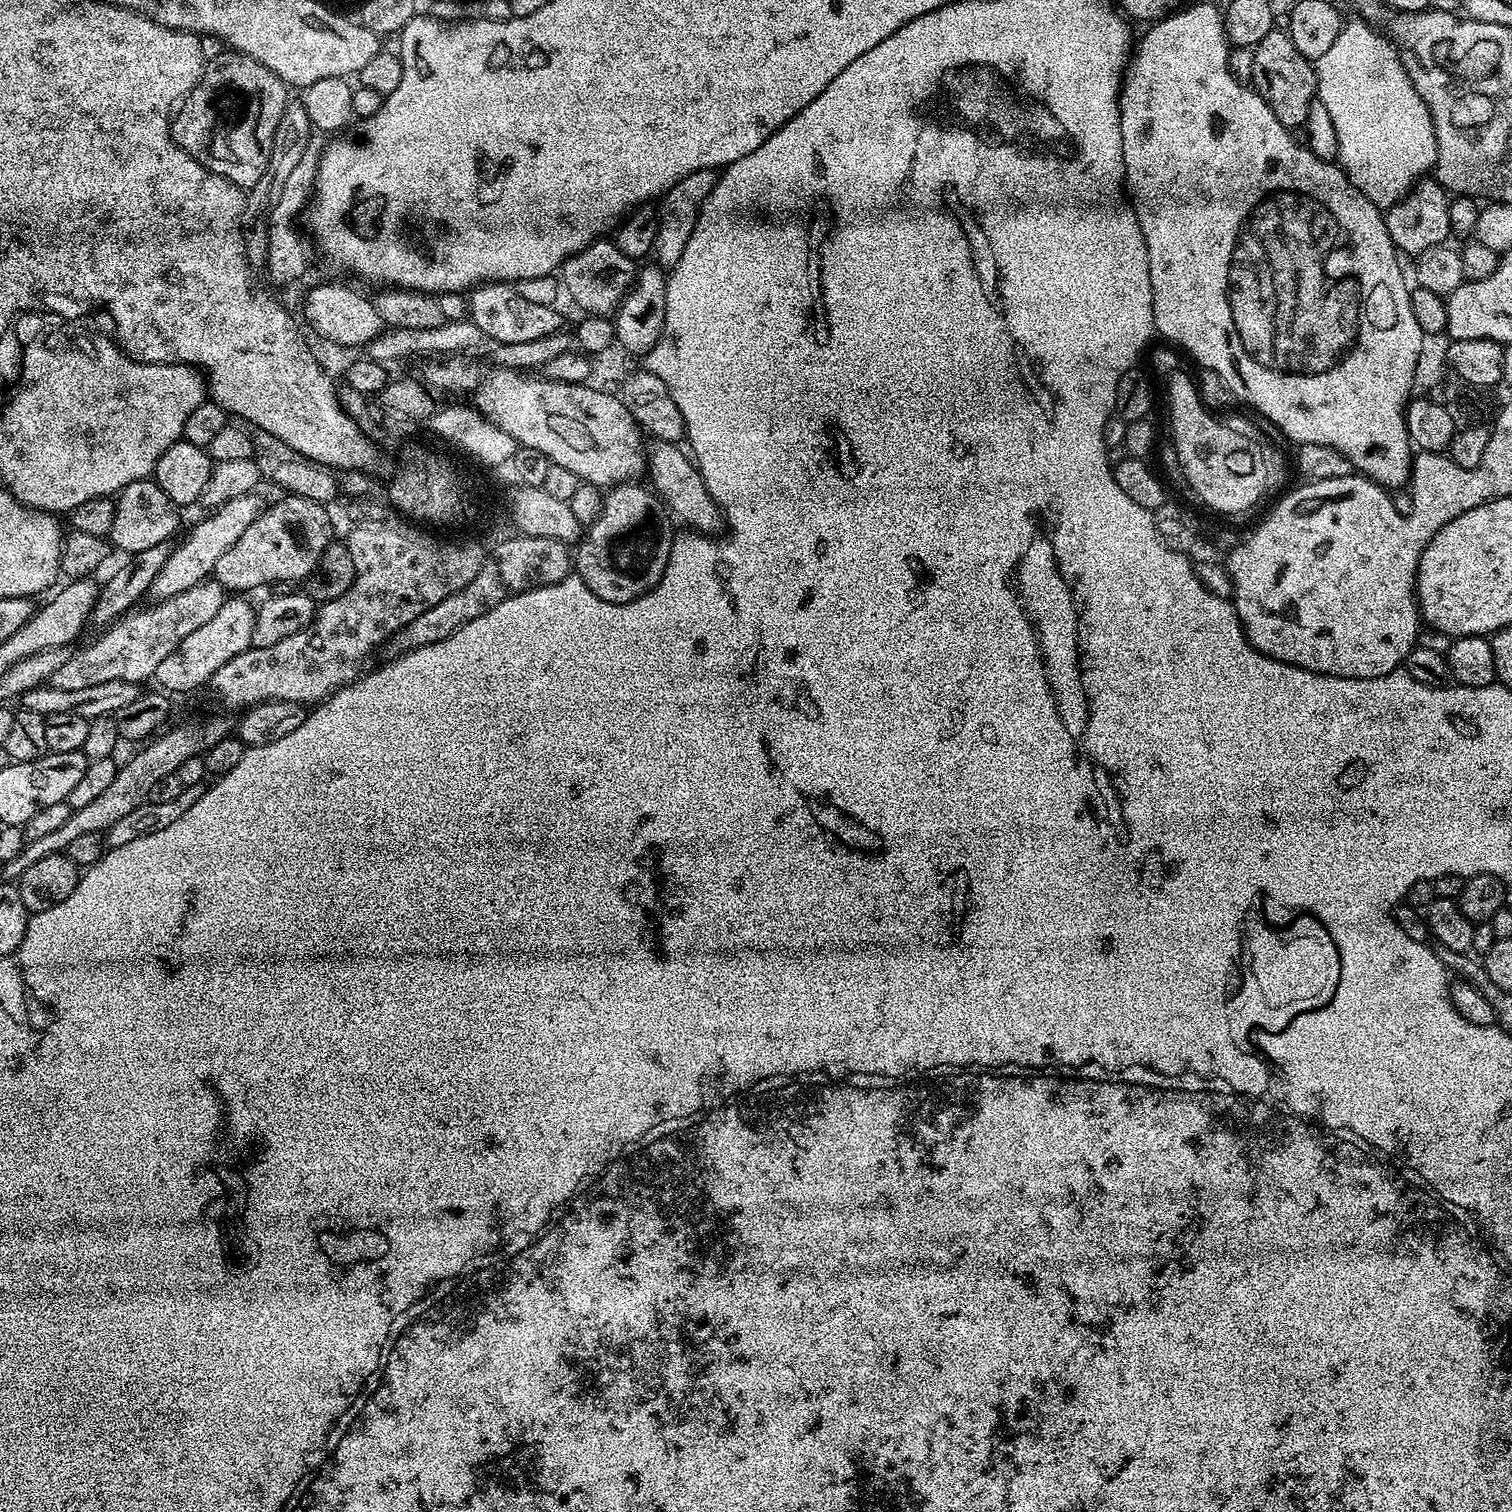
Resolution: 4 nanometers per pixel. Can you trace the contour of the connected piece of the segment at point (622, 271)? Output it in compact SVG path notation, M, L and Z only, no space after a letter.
M598 238L578 254L569 256L562 265L564 288L572 300L584 311L596 318L608 318L624 301L624 293L632 287L634 279L633 261L623 256L611 239Z

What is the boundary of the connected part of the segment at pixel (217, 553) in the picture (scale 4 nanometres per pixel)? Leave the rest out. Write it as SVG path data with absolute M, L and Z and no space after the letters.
M255 492L232 498L230 502L211 511L208 517L200 521L180 546L174 546L169 551L163 568L150 586L151 597L155 601L165 600L176 594L182 594L184 590L190 590L192 586L209 579L215 573L218 560L238 542L239 538L242 538L243 531L264 511L266 504L259 496L260 494Z

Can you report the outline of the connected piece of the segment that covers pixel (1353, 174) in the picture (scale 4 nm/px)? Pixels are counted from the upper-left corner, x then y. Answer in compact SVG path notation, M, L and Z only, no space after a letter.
M1355 18L1343 25L1334 44L1315 61L1316 95L1326 106L1338 134L1339 167L1359 192L1366 194L1377 208L1387 210L1407 194L1417 180L1427 177L1436 167L1436 131L1426 102L1414 90L1400 54L1387 35L1379 36L1371 23Z

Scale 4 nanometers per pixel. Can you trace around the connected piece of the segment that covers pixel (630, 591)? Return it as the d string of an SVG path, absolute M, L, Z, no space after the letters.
M620 482L609 487L605 496L603 493L602 503L595 513L596 521L589 526L584 541L574 548L574 572L581 585L587 588L591 595L610 604L625 604L648 593L662 578L672 549L674 536L673 533L668 533L669 517L666 515L665 505L651 487L643 488L636 483L640 482Z

